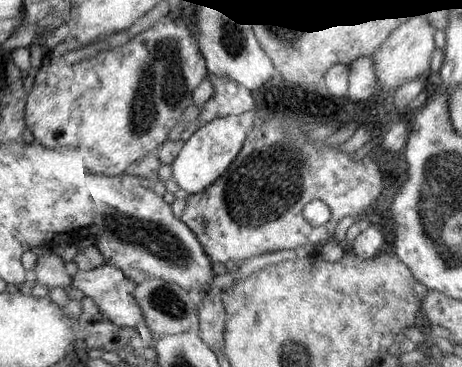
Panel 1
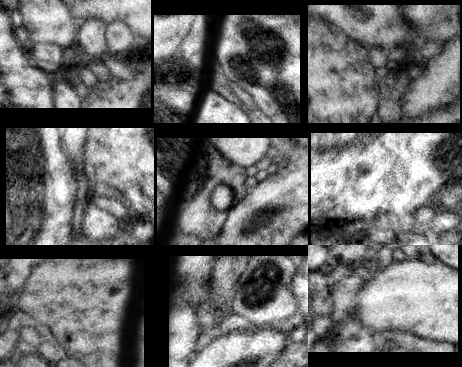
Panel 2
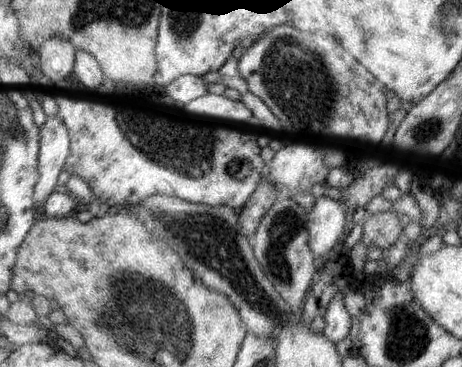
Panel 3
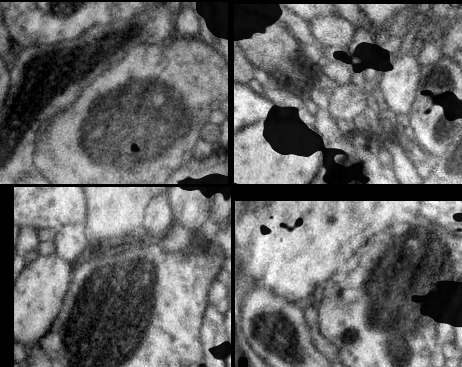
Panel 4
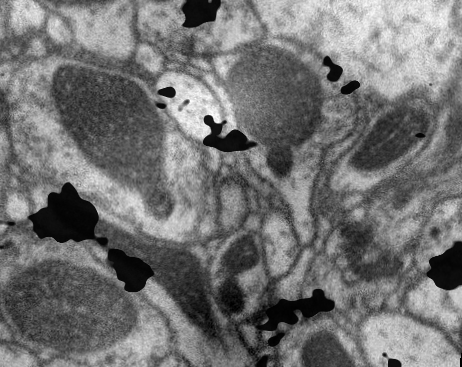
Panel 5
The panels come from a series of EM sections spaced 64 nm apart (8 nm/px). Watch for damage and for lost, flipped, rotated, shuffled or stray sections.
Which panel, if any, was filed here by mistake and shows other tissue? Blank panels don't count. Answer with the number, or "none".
none

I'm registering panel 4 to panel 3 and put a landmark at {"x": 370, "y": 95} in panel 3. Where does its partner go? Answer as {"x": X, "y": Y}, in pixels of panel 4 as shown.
{"x": 338, "y": 285}

